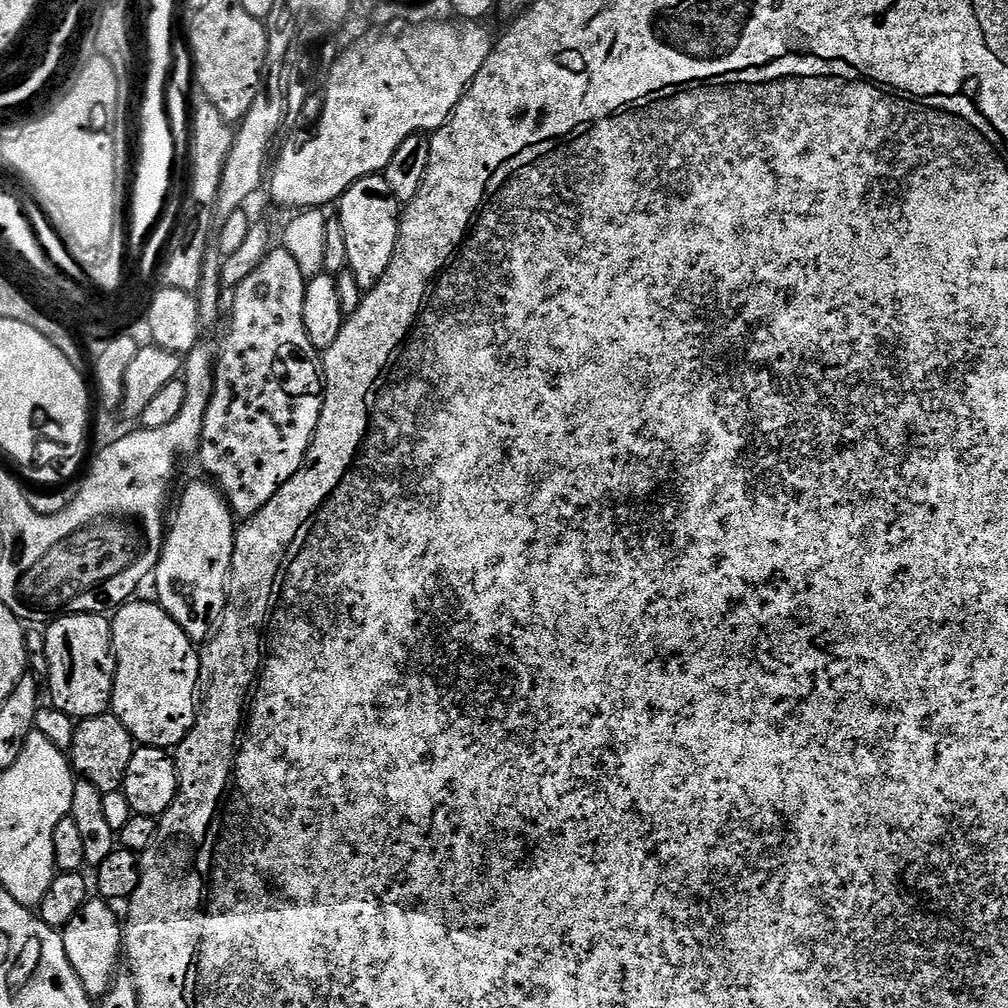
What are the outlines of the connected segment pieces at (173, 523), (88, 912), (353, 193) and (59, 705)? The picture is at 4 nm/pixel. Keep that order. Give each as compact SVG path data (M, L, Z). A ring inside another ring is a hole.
M200 480L194 481L180 496L176 517L173 520L171 517L154 573L155 599L193 642L207 641L224 616L228 601L228 573L232 571L238 527L220 489L211 482Z
M89 898L62 930L66 958L70 958L74 974L78 974L82 986L92 998L103 998L108 993L118 975L116 963L122 960L122 924L119 919L116 921L116 912L112 908L115 907L107 900Z
M377 174L350 185L338 201L339 208L338 219L348 255L347 271L352 272L361 290L367 290L379 282L382 274L386 274L394 258L396 239L400 233L397 201L392 199L392 191L383 175Z
M73 612L57 616L43 629L46 638L48 675L46 688L52 691L51 707L79 722L105 715L112 707L116 655L112 653L112 621L94 612Z

